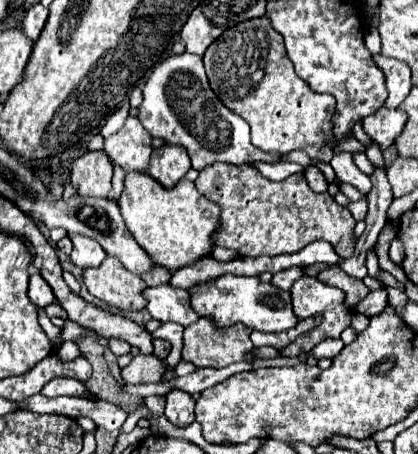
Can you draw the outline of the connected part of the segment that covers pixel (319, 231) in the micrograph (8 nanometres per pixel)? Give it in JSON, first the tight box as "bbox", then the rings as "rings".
{"bbox":[197,164,355,258],"rings":[[[211,164],[199,172],[197,190],[221,206],[221,228],[213,234],[215,246],[231,248],[239,256],[277,256],[299,252],[315,240],[329,242],[341,258],[353,256],[355,218],[349,208],[339,206],[331,194],[315,194],[303,174],[293,174],[283,182],[271,182],[251,164]]]}

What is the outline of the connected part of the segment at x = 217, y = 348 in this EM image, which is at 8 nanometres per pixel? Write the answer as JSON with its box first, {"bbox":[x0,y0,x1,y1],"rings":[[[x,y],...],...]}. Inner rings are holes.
{"bbox":[183,318,253,368],"rings":[[[199,318],[195,324],[185,328],[183,334],[183,360],[195,364],[197,368],[223,368],[233,362],[243,362],[243,360],[253,360],[249,354],[253,350],[253,342],[250,340],[251,328],[245,328],[243,324],[233,324],[229,328],[215,328],[211,320]]]}

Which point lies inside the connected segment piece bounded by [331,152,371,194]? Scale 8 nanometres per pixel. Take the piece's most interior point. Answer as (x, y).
(342, 163)

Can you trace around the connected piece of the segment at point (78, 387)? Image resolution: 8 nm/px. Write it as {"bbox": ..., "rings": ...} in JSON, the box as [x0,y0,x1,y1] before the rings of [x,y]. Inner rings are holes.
{"bbox":[41,378,89,398],"rings":[[[53,378],[47,382],[41,390],[43,396],[55,398],[55,396],[83,397],[89,390],[84,383],[73,378]]]}

